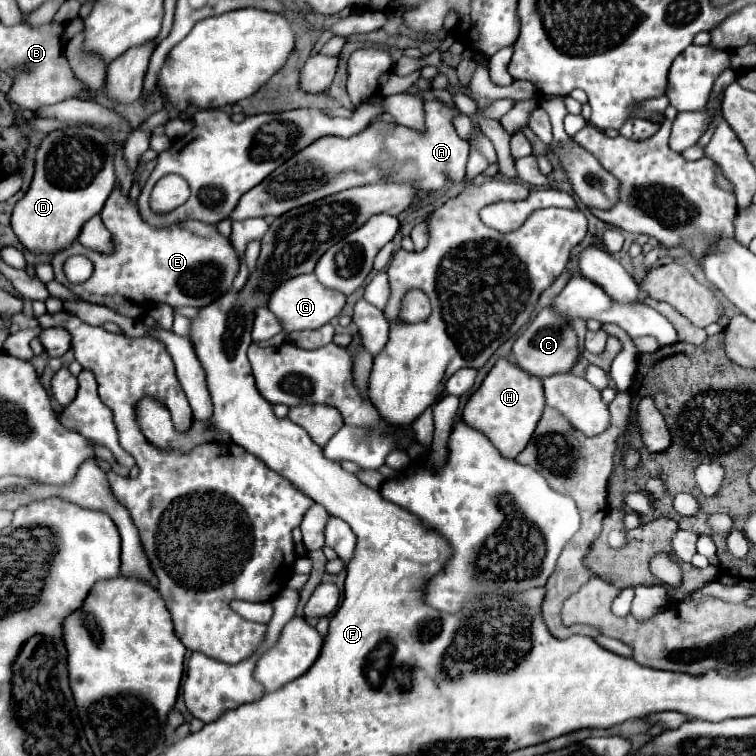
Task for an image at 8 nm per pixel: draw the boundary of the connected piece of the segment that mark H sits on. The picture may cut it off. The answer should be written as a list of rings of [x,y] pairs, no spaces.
[[[498,359],[490,369],[478,391],[474,391],[462,411],[462,419],[476,427],[480,433],[488,435],[488,439],[498,447],[498,451],[506,459],[514,459],[530,441],[536,423],[540,421],[544,409],[544,393],[542,381],[534,375],[526,375],[508,359]]]

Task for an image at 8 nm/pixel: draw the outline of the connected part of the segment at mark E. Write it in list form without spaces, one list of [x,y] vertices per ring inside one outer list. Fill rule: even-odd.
[[[120,187],[112,191],[100,215],[114,237],[114,249],[110,253],[100,253],[74,241],[52,257],[56,281],[66,285],[78,297],[100,305],[104,305],[104,297],[122,297],[130,303],[152,301],[168,303],[170,307],[204,307],[218,299],[220,293],[230,291],[240,261],[230,241],[222,237],[216,227],[200,221],[186,221],[170,225],[172,229],[152,229],[140,219],[136,203],[130,203],[130,199],[120,193]],[[72,255],[86,255],[94,263],[94,275],[78,285],[68,283],[62,271],[64,261]]]

